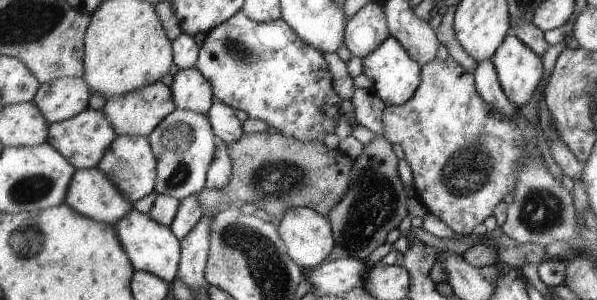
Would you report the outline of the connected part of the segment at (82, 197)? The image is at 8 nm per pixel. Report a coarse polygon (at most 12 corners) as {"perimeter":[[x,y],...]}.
{"perimeter":[[96,167],[75,169],[64,198],[80,216],[113,225],[132,209]]}

